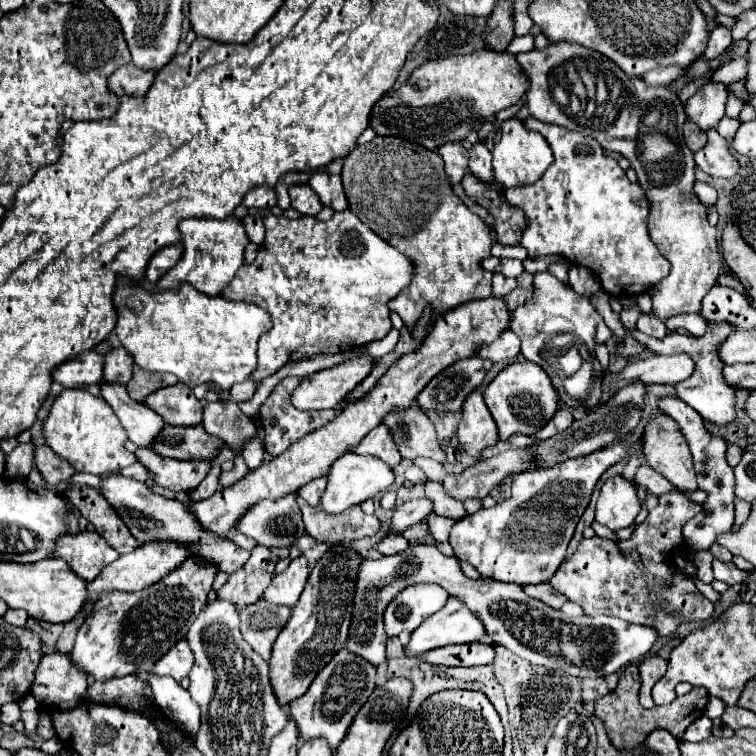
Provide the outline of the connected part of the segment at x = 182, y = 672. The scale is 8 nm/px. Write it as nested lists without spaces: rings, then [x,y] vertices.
[[[180,640],[180,644],[176,644],[174,648],[170,648],[152,668],[154,674],[160,676],[172,676],[176,682],[180,682],[184,676],[188,676],[190,668],[194,664],[194,656],[192,650],[188,646],[186,640]]]

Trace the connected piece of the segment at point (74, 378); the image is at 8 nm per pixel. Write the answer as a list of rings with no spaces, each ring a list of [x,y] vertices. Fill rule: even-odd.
[[[88,350],[80,356],[60,364],[52,378],[64,388],[82,388],[90,384],[98,384],[104,370],[104,356],[96,356],[96,352]]]

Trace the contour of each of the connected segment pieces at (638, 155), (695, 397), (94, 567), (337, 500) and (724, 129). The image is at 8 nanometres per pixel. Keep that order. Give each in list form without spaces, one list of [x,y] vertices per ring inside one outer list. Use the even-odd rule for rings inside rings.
[[[550,44],[546,50],[532,50],[518,54],[516,60],[530,80],[530,88],[526,92],[526,104],[534,118],[548,124],[564,126],[584,136],[592,136],[604,150],[618,152],[636,170],[638,184],[646,190],[646,196],[652,204],[648,216],[650,238],[660,250],[660,254],[668,258],[668,262],[672,264],[672,272],[650,290],[652,314],[662,322],[666,322],[668,318],[678,314],[700,312],[702,298],[716,284],[716,278],[722,268],[722,258],[718,252],[716,228],[708,224],[706,206],[698,202],[698,198],[692,192],[696,164],[682,136],[682,124],[686,120],[686,114],[684,108],[680,106],[678,94],[668,92],[666,86],[646,88],[646,84],[640,78],[624,76],[624,72],[612,60],[578,44]],[[658,134],[666,134],[672,144],[658,144]]]
[[[708,322],[708,328],[706,328],[706,334],[704,336],[692,336],[690,334],[676,334],[676,332],[668,332],[662,340],[658,338],[652,338],[652,336],[646,336],[638,330],[634,330],[634,336],[636,340],[640,340],[648,350],[656,352],[656,354],[666,354],[666,356],[676,356],[680,352],[692,356],[696,360],[696,372],[676,384],[676,392],[678,396],[690,404],[698,414],[702,414],[704,420],[710,420],[714,424],[730,424],[734,418],[736,418],[736,408],[734,408],[734,388],[730,388],[724,378],[722,378],[722,368],[724,368],[724,362],[720,360],[720,356],[716,354],[716,348],[726,340],[726,336],[730,336],[734,332],[732,324],[724,324],[724,322]]]
[[[86,530],[62,536],[58,540],[56,556],[64,558],[80,578],[92,582],[108,562],[118,558],[118,552],[110,548],[100,534]]]
[[[348,452],[332,464],[332,470],[328,474],[328,488],[322,496],[320,508],[328,514],[340,514],[342,510],[362,504],[364,500],[374,498],[378,492],[388,490],[392,484],[394,484],[394,472],[384,462],[380,462],[374,456],[360,456],[360,454]]]
[[[724,116],[722,118],[722,122],[716,126],[716,130],[726,138],[726,140],[732,140],[732,136],[736,134],[736,128],[740,126],[740,122],[738,120],[732,120],[732,118],[728,118],[728,116]]]

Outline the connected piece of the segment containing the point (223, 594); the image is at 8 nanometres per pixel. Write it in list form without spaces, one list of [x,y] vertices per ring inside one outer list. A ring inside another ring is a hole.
[[[256,546],[250,552],[250,558],[244,568],[228,576],[226,584],[218,590],[218,598],[232,602],[236,608],[254,604],[272,580],[272,574],[266,572],[266,560],[270,558],[270,552],[272,550],[266,546]]]

